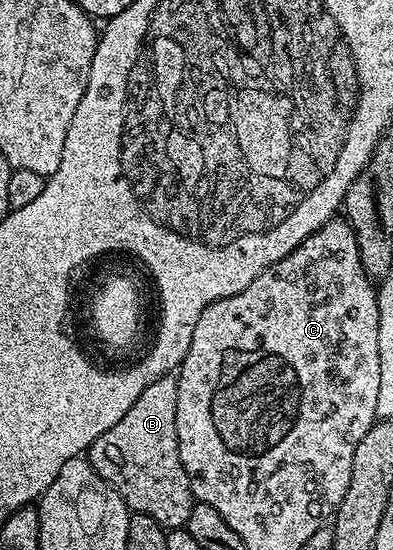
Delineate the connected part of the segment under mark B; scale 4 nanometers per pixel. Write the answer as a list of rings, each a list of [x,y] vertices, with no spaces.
[[[173,374],[152,381],[136,405],[108,433],[100,433],[88,452],[92,469],[120,493],[131,512],[152,517],[164,529],[185,528],[196,502],[188,473],[184,473],[180,461],[176,437],[177,392],[178,380]]]

